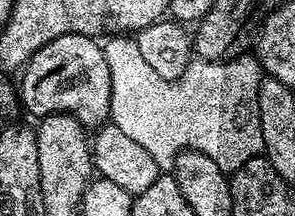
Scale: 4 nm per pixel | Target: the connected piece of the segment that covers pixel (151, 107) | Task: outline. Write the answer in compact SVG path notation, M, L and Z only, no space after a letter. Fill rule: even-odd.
M114 35L105 42L108 75L111 79L112 95L110 96L109 120L124 135L140 143L148 155L158 157L162 153L177 155L183 149L195 149L208 159L212 159L224 171L233 171L242 166L249 157L259 156L263 152L262 132L258 118L258 86L260 69L257 64L245 65L242 59L224 61L195 60L192 67L183 71L180 83L173 86L174 97L170 97L168 82L158 77L148 64L138 57L137 43L126 35Z

